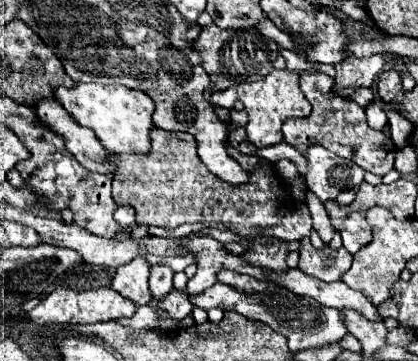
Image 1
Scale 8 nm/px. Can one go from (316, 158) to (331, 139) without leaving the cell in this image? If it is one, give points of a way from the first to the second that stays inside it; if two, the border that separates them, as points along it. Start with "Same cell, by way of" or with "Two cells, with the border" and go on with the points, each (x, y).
Two cells, with the border (304, 154), (307, 152), (309, 145), (318, 143), (325, 147), (325, 149), (335, 153), (335, 155), (356, 163), (366, 172)

